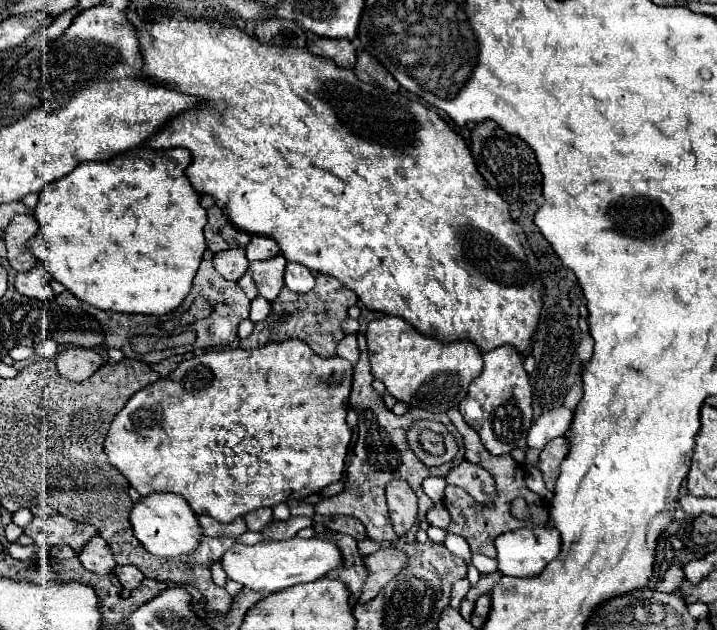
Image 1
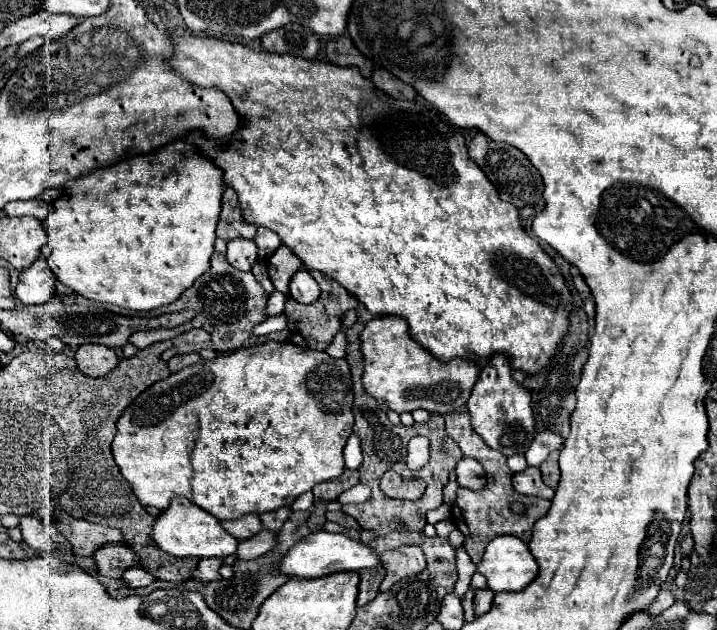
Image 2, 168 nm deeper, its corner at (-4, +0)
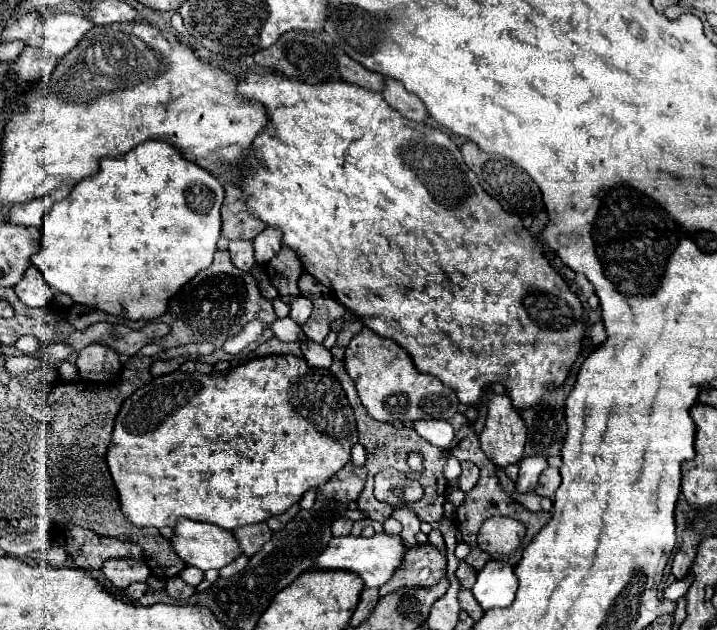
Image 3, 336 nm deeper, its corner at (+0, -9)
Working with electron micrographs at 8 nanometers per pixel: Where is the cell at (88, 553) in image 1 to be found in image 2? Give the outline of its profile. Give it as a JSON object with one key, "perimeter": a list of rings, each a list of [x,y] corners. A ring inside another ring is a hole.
{"perimeter":[[[108,544],[100,548],[94,554],[94,558],[98,564],[98,572],[104,576],[112,576],[112,578],[120,578],[124,570],[132,568],[134,564],[136,566],[140,564],[140,556],[124,544]]]}

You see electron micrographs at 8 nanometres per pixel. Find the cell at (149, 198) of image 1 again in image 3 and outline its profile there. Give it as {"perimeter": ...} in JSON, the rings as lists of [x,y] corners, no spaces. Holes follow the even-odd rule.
{"perimeter":[[[146,141],[134,147],[132,151],[120,155],[120,157],[104,157],[100,161],[100,171],[94,177],[80,181],[64,201],[58,201],[50,207],[50,211],[44,219],[42,249],[38,251],[38,257],[36,255],[32,257],[32,263],[34,265],[38,263],[38,269],[42,271],[44,279],[50,283],[50,287],[54,291],[70,295],[80,305],[88,305],[88,307],[100,309],[104,313],[126,317],[126,319],[132,319],[132,321],[138,321],[138,319],[150,321],[150,319],[164,315],[170,299],[190,279],[194,279],[198,275],[198,271],[204,271],[212,263],[212,257],[216,253],[216,241],[220,239],[220,207],[222,207],[222,201],[224,201],[224,187],[220,185],[220,181],[210,171],[204,171],[196,163],[184,159],[180,155],[180,151],[174,149],[169,143]]]}

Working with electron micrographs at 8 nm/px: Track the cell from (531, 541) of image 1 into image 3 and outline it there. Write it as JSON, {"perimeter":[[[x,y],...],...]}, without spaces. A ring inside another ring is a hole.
{"perimeter":[[[496,559],[484,565],[484,569],[478,573],[476,585],[472,587],[472,593],[484,611],[494,607],[510,607],[516,591],[518,581],[514,565]]]}

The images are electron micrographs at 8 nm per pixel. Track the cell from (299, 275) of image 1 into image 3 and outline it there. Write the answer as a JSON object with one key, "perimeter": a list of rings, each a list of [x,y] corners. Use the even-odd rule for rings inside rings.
{"perimeter":[[[296,297],[296,299],[290,303],[290,317],[292,317],[298,325],[306,323],[308,317],[310,317],[310,313],[312,313],[312,303],[310,303],[306,297]]]}

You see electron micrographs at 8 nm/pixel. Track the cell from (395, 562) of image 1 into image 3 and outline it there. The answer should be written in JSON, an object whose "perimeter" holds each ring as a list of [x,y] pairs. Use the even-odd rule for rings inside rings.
{"perimeter":[[[422,545],[420,549],[408,549],[404,553],[404,565],[392,579],[380,587],[380,595],[392,593],[400,587],[432,587],[446,575],[446,553],[436,551],[430,545]]]}

